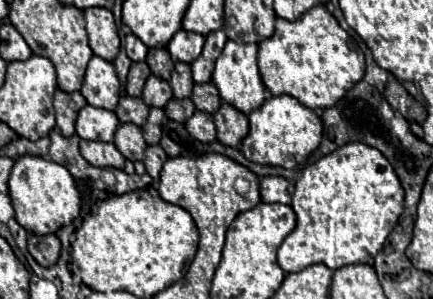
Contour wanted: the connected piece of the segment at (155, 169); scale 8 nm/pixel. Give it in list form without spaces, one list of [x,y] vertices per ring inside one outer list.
[[[152,145],[152,147],[146,149],[144,167],[146,167],[146,173],[148,173],[154,181],[158,181],[160,171],[162,171],[166,159],[168,159],[168,155],[166,155],[166,151],[164,151],[160,145]]]

